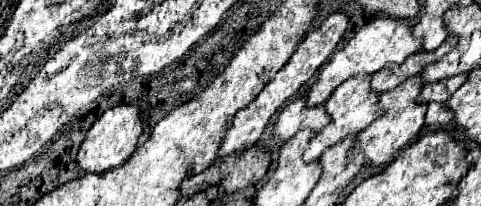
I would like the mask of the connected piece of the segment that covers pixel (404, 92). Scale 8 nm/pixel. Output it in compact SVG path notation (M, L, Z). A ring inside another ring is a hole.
M411 77L399 87L381 93L379 105L385 107L385 115L375 119L373 125L361 131L355 143L355 149L361 149L365 153L367 165L381 165L381 163L393 161L397 151L401 151L403 147L411 145L417 139L417 135L425 125L425 113L427 113L427 103L417 103L417 95L421 93L421 89L423 87L417 87L417 77Z

